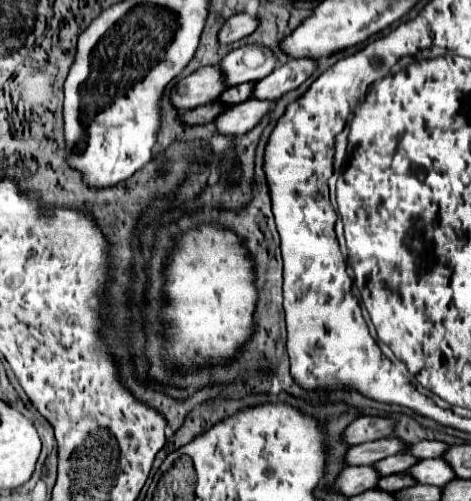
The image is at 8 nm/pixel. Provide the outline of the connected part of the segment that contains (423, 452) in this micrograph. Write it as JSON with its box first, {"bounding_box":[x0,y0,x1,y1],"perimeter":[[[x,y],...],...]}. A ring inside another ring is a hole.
{"bounding_box":[407,441,449,459],"perimeter":[[[419,441],[419,443],[409,445],[407,451],[413,455],[419,455],[419,459],[427,459],[427,457],[445,455],[447,449],[449,449],[449,445],[443,441]]]}

